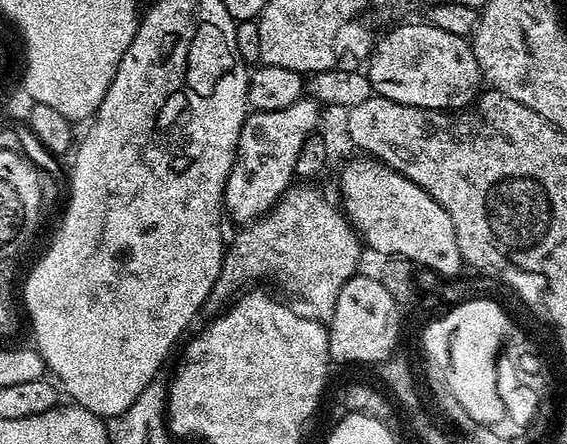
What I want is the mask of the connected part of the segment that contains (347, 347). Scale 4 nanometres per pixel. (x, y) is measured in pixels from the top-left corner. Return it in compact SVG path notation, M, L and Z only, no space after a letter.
M356 275L352 279L348 279L348 283L344 283L344 287L340 287L338 292L336 307L328 322L331 362L343 361L346 365L370 365L374 361L374 365L386 361L395 352L393 349L398 345L398 313L400 313L400 307L394 302L392 295L388 295L381 279L377 276L362 276Z

